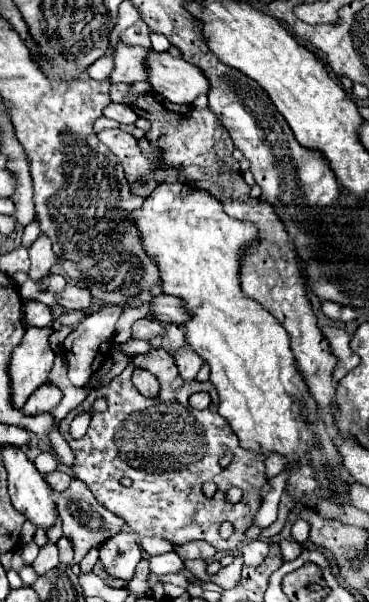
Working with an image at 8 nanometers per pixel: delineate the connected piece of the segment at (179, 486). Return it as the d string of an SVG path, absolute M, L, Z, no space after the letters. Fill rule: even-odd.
M159 348L145 356L133 356L131 364L119 376L115 376L107 386L93 390L81 406L71 410L71 414L61 420L59 430L75 454L75 478L83 480L95 494L97 502L115 516L121 516L137 536L163 538L173 544L205 540L217 550L235 550L246 539L245 532L253 526L255 514L261 508L259 490L267 484L265 458L259 452L239 446L235 432L227 420L219 416L217 406L217 388L211 382L183 382L175 358L167 350ZM133 368L145 368L159 380L161 390L157 396L147 398L131 384ZM201 390L209 392L213 400L209 408L193 410L189 406L189 396ZM97 398L107 398L109 408L91 414L89 430L81 440L71 438L71 420L81 412L89 412ZM225 452L231 452L233 460L227 468L221 468L219 460ZM123 478L131 480L129 488L121 484ZM205 482L217 484L215 496L207 498L203 494L201 486ZM229 486L239 486L243 490L243 500L239 504L229 504L225 500ZM223 520L233 522L237 530L226 540L219 536L219 524Z

